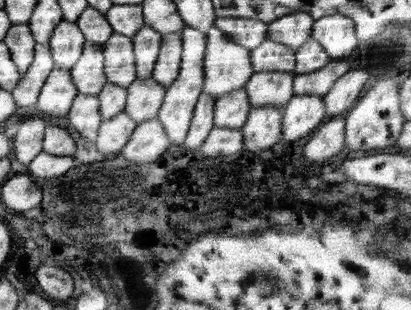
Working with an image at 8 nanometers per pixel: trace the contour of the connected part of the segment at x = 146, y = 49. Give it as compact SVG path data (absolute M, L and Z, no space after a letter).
M143 26L132 38L137 79L152 78L158 59L162 34L150 26Z

